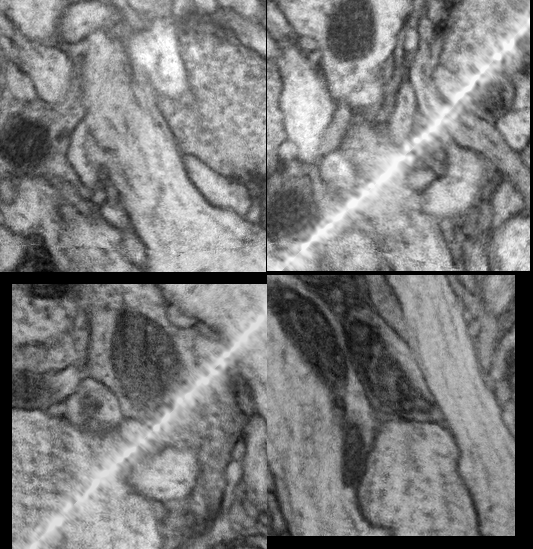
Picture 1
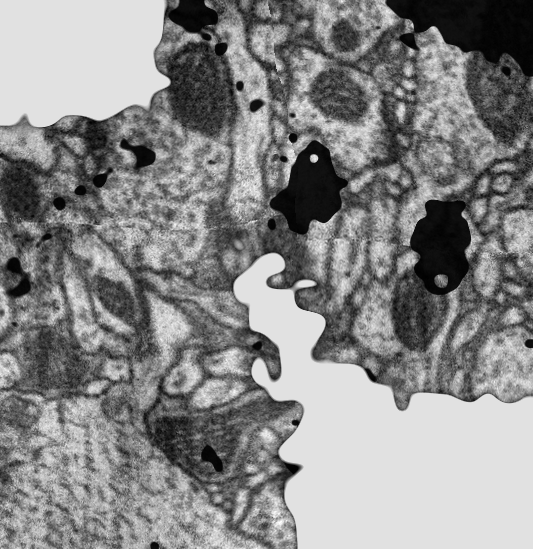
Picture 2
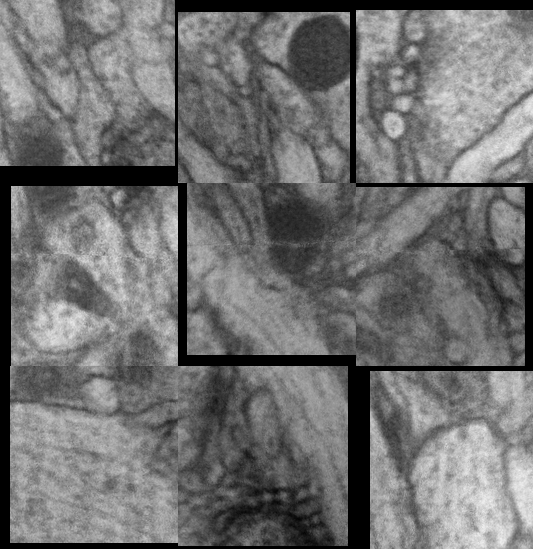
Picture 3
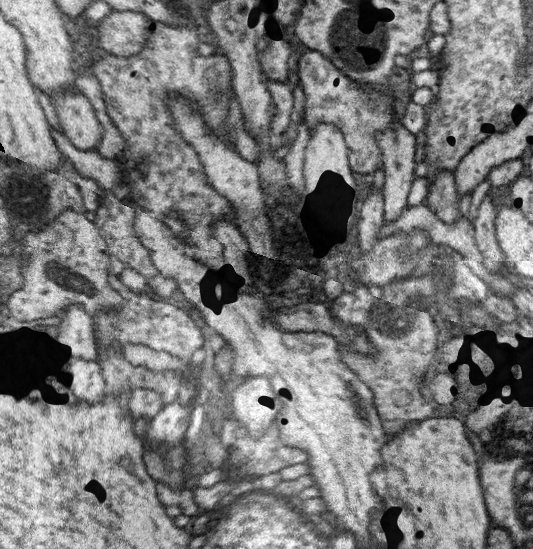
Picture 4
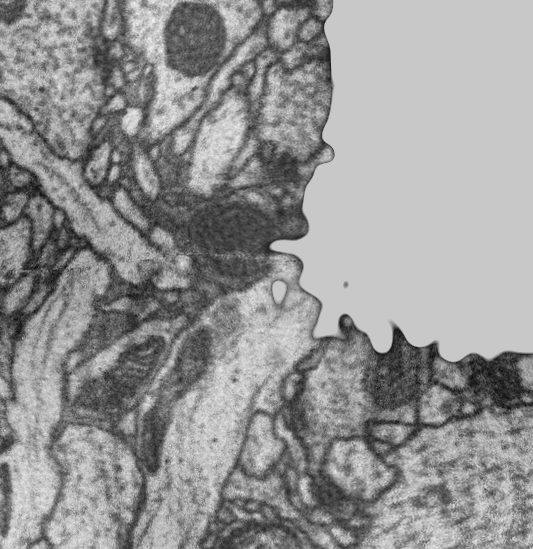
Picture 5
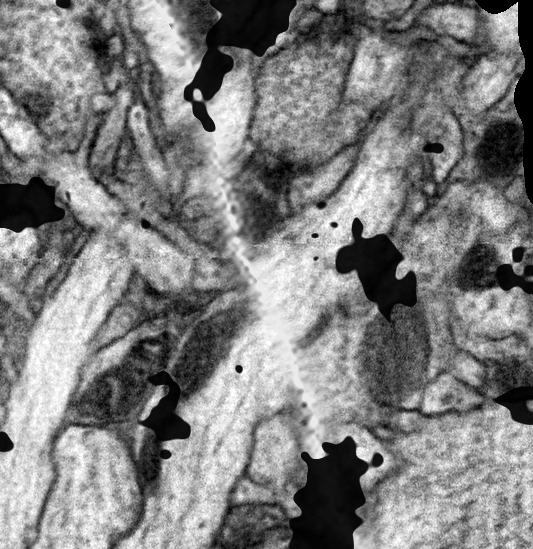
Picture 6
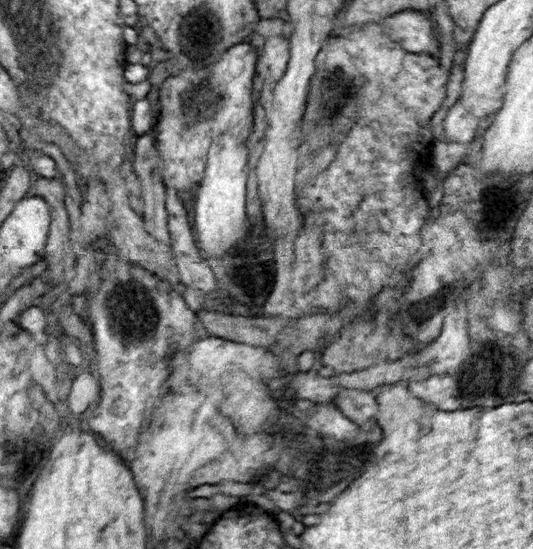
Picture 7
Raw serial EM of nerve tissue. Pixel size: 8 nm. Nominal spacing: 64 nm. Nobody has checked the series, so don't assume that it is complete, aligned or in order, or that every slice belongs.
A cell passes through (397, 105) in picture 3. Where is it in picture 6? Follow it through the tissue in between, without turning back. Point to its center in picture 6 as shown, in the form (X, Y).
(101, 104)

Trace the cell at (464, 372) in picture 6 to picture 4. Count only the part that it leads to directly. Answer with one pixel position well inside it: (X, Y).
(75, 337)

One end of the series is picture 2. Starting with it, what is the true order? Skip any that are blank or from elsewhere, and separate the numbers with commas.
2, 7, 4, 3, 5, 6, 1

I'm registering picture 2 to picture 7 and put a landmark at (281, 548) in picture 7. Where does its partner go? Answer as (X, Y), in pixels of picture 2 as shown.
(246, 523)

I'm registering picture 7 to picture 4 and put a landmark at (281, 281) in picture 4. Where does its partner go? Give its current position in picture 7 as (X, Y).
(243, 290)

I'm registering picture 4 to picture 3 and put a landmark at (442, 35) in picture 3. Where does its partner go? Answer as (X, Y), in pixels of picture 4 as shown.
(467, 26)

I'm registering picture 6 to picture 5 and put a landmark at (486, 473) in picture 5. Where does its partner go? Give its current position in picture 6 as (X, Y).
(468, 467)

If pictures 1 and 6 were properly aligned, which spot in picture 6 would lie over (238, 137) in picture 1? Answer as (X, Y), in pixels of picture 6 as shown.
(300, 130)

